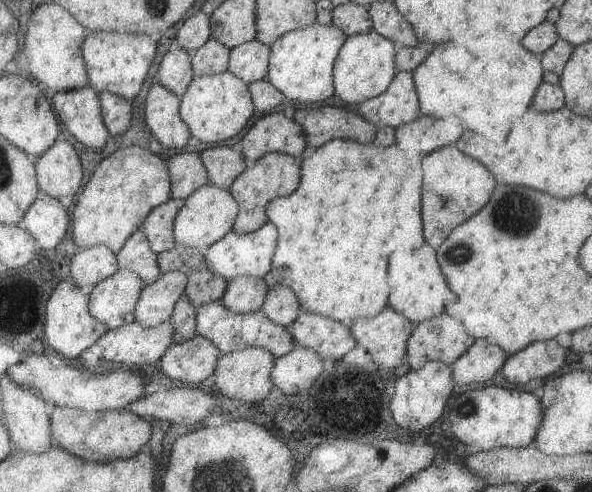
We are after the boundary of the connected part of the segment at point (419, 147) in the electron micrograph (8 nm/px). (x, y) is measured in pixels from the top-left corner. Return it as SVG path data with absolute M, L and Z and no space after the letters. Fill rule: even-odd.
M489 32L489 34L481 34L479 42L481 42L483 38L489 38L489 40L487 40L489 46L487 46L485 52L479 54L479 56L471 54L465 46L455 46L455 44L447 42L447 44L439 44L439 46L434 45L431 54L429 54L429 56L427 56L415 70L412 70L413 84L415 92L417 93L421 114L415 120L394 128L394 143L399 144L399 148L403 148L403 152L419 152L421 156L426 155L428 152L439 150L439 148L443 148L444 146L453 145L463 131L479 132L479 134L483 134L483 138L486 138L489 142L497 144L497 146L502 145L506 140L506 135L512 127L513 120L520 117L529 107L531 107L533 95L537 90L537 87L542 83L542 76L544 73L540 65L539 56L531 54L531 52L525 52L521 40L513 40L513 42L509 44L509 42L503 40L501 34L499 34L499 38L495 38L495 36L491 36L491 32Z

